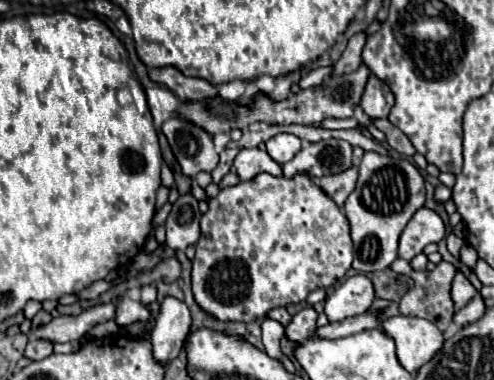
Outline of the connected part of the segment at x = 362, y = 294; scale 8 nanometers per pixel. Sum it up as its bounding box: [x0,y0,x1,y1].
[325,274,375,322]

